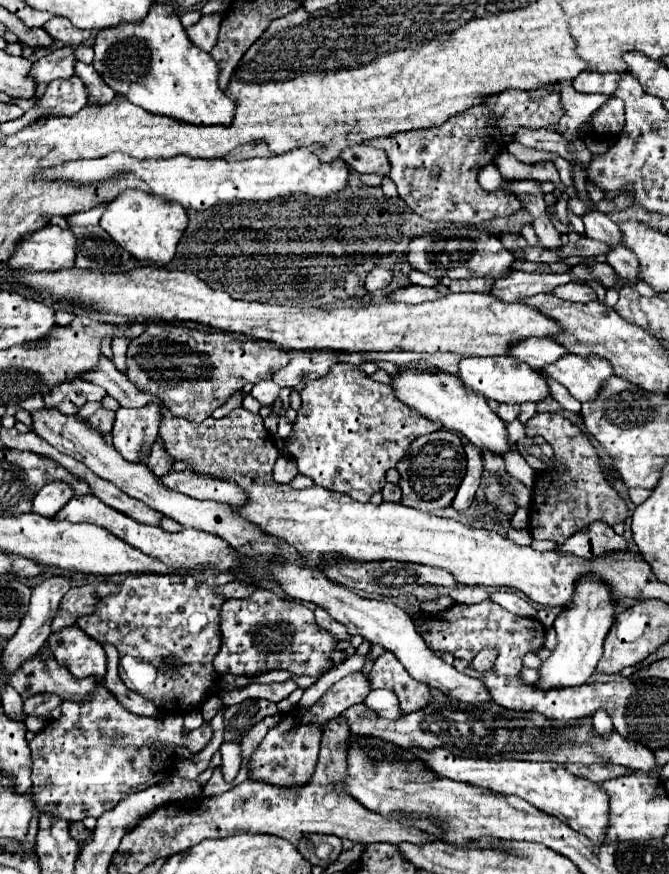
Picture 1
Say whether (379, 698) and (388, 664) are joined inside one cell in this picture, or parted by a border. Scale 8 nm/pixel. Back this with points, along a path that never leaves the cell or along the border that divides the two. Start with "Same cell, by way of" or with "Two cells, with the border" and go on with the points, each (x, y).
Two cells, with the border (373, 689), (384, 688), (393, 691), (396, 694), (396, 697), (398, 697), (398, 699), (400, 700), (400, 707), (402, 708), (402, 711), (406, 713)

